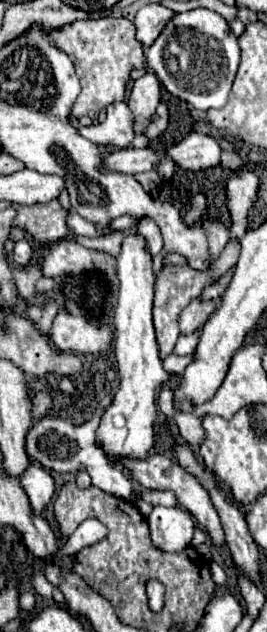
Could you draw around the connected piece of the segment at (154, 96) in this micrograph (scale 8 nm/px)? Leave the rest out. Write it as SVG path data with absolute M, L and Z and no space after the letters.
M148 71L146 75L134 81L130 101L128 101L128 107L136 117L134 121L136 133L144 133L148 117L154 115L158 103L160 103L160 83L158 77L152 71Z

